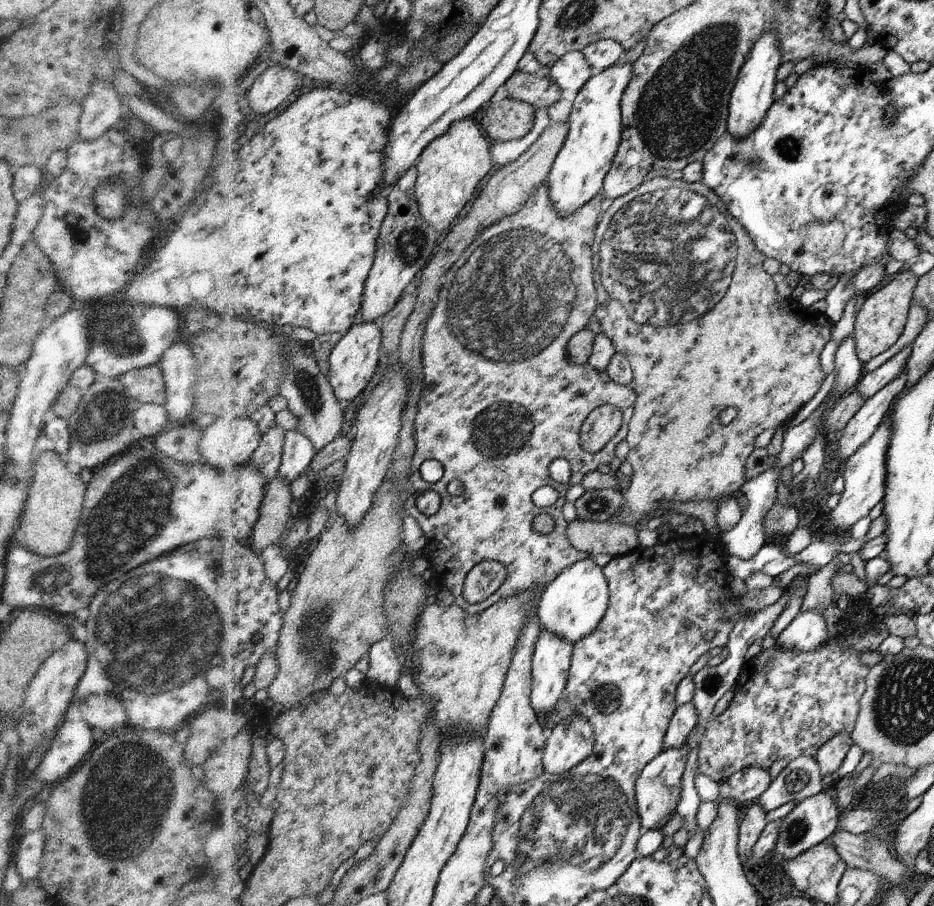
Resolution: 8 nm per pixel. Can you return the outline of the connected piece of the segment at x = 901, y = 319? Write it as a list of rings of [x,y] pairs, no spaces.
[[[899,270],[876,290],[867,293],[865,296],[865,302],[860,310],[856,311],[852,333],[855,351],[858,360],[862,364],[866,364],[866,362],[878,356],[878,354],[882,354],[884,350],[888,350],[900,338],[902,328],[906,324],[908,308],[910,308],[910,302],[912,302],[912,294],[915,294],[914,286],[916,286],[916,280],[918,278],[912,274],[912,271]]]

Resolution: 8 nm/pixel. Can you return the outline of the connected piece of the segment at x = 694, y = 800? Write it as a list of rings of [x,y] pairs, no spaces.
[[[698,744],[692,752],[688,752],[687,754],[685,771],[682,777],[680,802],[675,810],[683,817],[683,827],[687,830],[688,836],[691,836],[694,833],[694,830],[696,830],[697,820],[695,819],[695,816],[701,802],[694,784],[694,777],[698,771],[699,749],[700,745]]]

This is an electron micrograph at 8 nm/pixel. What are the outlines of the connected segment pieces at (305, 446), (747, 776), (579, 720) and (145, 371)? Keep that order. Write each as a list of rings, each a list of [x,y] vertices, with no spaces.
[[[300,429],[287,430],[283,464],[278,476],[286,478],[292,484],[300,476],[306,475],[308,471],[314,469],[316,455],[317,448],[314,446],[314,442],[302,434]]]
[[[748,766],[717,783],[720,788],[719,800],[732,800],[749,805],[770,788],[772,779],[768,768],[764,770],[758,766]]]
[[[579,714],[564,718],[547,733],[546,753],[543,755],[544,771],[562,774],[579,766],[595,750],[594,726]]]
[[[158,363],[130,370],[118,379],[124,392],[139,403],[166,404],[165,380]]]

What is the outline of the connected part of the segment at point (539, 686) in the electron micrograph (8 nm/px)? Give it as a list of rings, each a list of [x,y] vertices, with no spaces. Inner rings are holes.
[[[541,628],[539,639],[536,640],[535,656],[532,659],[534,686],[531,688],[531,703],[537,717],[540,714],[554,712],[556,704],[564,698],[563,693],[566,691],[567,680],[570,678],[571,656],[573,654],[572,642]]]

